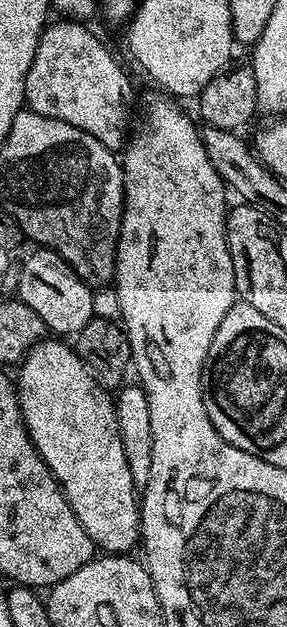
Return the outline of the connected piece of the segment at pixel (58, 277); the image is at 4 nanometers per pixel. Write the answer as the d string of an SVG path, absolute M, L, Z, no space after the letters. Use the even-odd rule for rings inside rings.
M38 247L23 267L16 295L24 304L31 306L31 310L35 310L39 318L43 318L50 333L69 338L83 330L89 320L94 319L93 292L94 289L83 278L79 278L79 274L75 274L75 270L59 253Z

